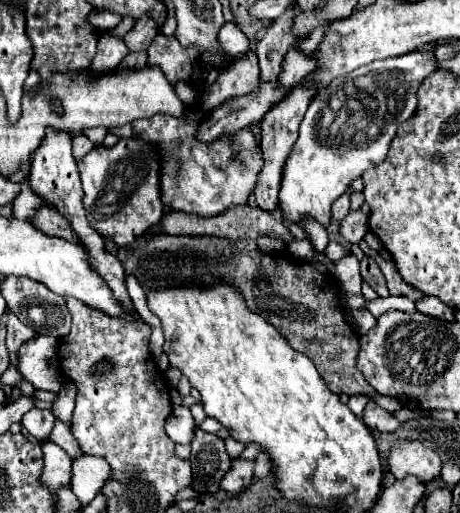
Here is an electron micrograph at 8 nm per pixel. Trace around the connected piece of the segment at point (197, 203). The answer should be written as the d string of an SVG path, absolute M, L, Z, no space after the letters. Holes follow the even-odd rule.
M156 114L148 120L136 120L132 122L138 138L146 142L156 142L160 146L160 182L162 182L162 204L168 210L180 210L200 216L216 216L222 214L222 210L246 204L250 192L254 190L254 184L258 180L258 172L262 168L262 152L260 152L260 122L252 124L250 128L240 130L236 136L228 136L214 144L202 144L194 138L198 124L188 124L186 114L182 118L174 116L162 116ZM194 148L200 148L208 154L212 166L216 170L224 172L224 182L212 184L206 170L194 160Z

